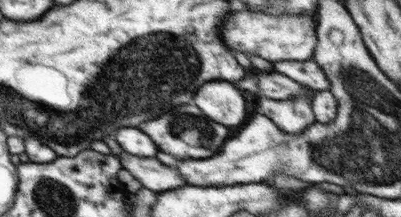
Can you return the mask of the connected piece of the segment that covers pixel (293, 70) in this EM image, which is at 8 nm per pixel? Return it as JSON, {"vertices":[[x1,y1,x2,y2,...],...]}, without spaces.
{"vertices":[[313,59,307,61,277,61,277,63,273,63,273,67,275,67,275,71,291,77,293,81,306,85,315,92,329,89,330,81]]}

